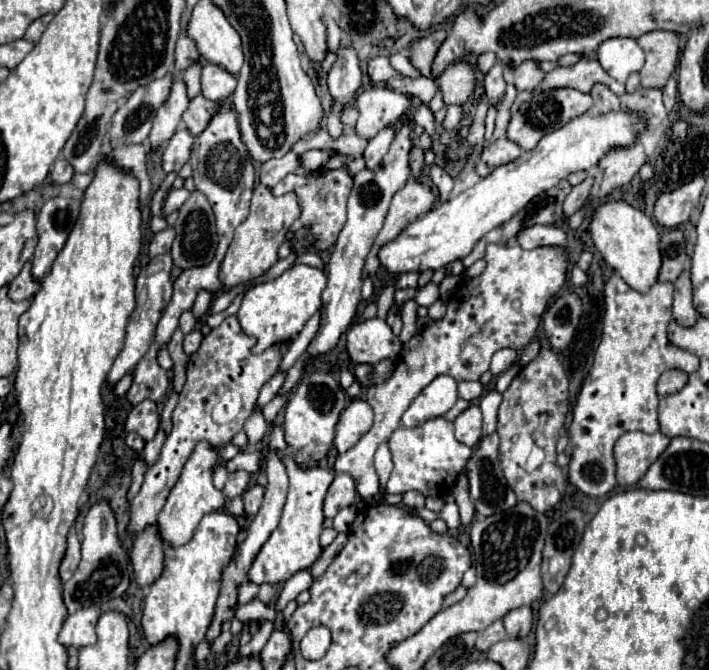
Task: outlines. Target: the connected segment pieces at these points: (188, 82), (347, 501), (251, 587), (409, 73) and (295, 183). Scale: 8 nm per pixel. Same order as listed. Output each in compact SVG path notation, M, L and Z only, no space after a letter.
M193 63L183 75L181 75L189 99L195 99L201 93L201 63Z
M337 473L325 495L325 505L323 505L325 517L335 517L339 509L353 505L355 493L357 493L357 489L355 489L353 477L347 473Z
M251 581L241 583L241 591L237 591L237 603L241 605L252 601L253 597L257 597L257 591L259 591L259 587L255 583L251 583Z
M395 53L395 55L391 55L389 57L389 61L391 61L391 67L397 71L397 73L401 73L401 75L405 75L405 77L411 77L411 79L417 79L421 73L401 55L401 53Z
M313 149L307 151L305 155L301 155L301 161L305 165L305 169L309 171L309 175L287 175L283 181L279 181L273 187L273 195L285 195L289 191L295 191L301 203L301 217L293 223L293 227L289 229L289 237L301 229L301 227L309 227L311 229L311 237L313 237L313 245L317 249L329 249L337 235L341 233L341 227L345 225L345 215L347 215L347 197L349 191L353 187L353 177L347 173L347 169L335 169L329 171L325 175L319 175L319 167L329 161L331 151L321 151L321 149Z

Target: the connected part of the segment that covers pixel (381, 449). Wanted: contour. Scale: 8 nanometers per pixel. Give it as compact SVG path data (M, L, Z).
M381 443L377 447L377 453L375 453L375 469L377 469L379 481L381 481L381 489L383 489L385 483L387 483L387 479L389 479L391 469L393 469L393 461L391 461L391 453L389 453L387 443Z

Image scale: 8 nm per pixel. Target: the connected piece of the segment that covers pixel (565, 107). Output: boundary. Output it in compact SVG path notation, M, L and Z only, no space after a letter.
M563 87L563 89L549 89L549 91L541 91L539 95L535 95L531 101L523 103L509 121L507 127L507 139L511 139L513 143L517 143L521 149L533 149L543 135L557 131L559 127L563 127L565 123L569 123L571 119L587 113L593 109L593 99L591 95L585 95L577 89L571 87Z

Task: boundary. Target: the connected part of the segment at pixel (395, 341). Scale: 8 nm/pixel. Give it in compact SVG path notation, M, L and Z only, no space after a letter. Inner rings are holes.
M383 319L355 323L347 331L347 353L353 363L379 363L393 359L401 351L401 341Z

